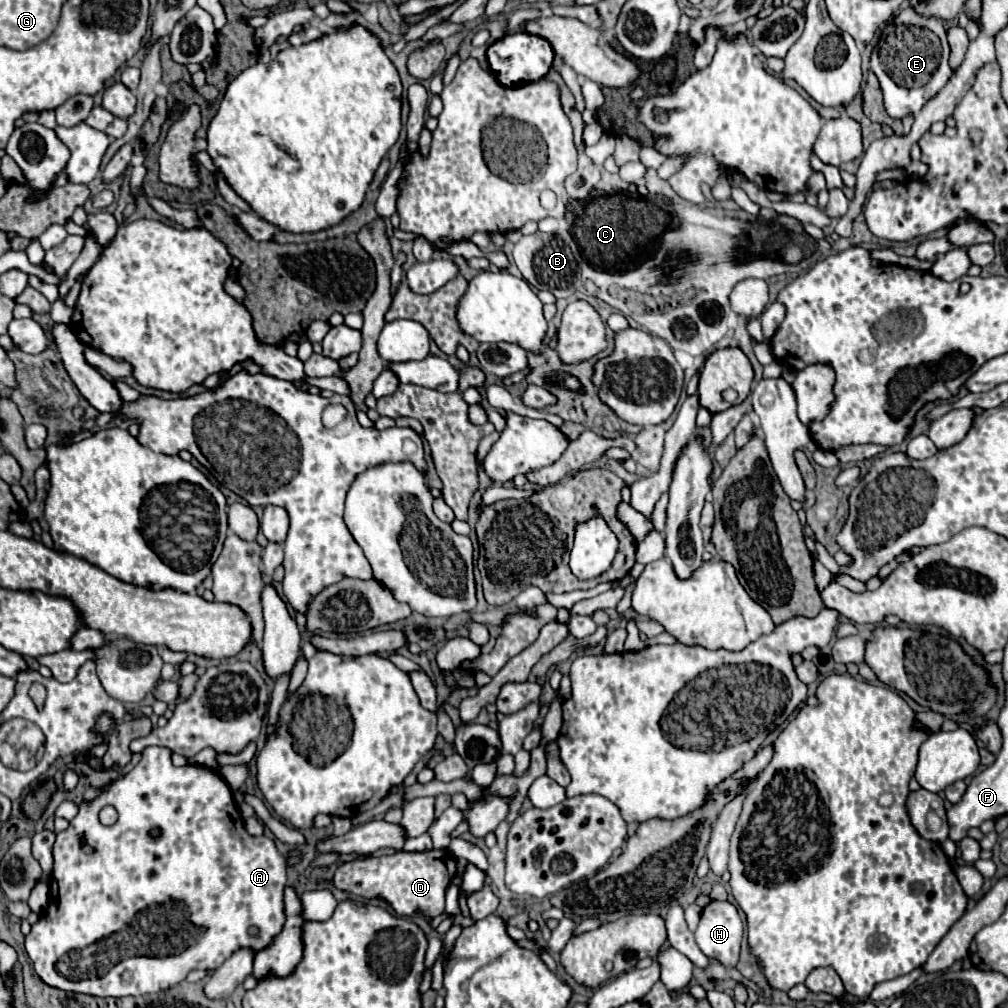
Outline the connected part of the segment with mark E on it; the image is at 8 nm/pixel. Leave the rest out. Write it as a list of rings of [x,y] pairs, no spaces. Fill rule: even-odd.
[[[911,6],[905,8],[885,26],[873,54],[871,54],[871,70],[879,78],[883,104],[891,118],[905,118],[919,114],[921,108],[931,98],[935,98],[935,94],[939,94],[939,90],[943,90],[943,86],[953,76],[953,70],[949,66],[951,48],[947,44],[947,32],[943,22],[939,22],[939,18],[927,18],[923,14],[915,14]]]

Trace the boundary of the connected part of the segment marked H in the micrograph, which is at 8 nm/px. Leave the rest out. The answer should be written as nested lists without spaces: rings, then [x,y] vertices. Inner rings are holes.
[[[711,902],[703,908],[695,942],[707,958],[719,960],[725,968],[733,968],[739,960],[741,938],[743,922],[733,904]]]

